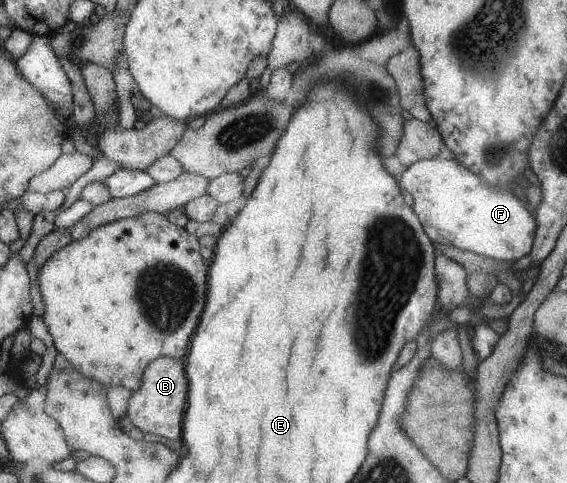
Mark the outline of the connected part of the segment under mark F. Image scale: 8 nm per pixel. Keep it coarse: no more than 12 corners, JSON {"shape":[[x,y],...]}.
{"shape":[[454,158],[397,185],[431,242],[527,257],[537,226]]}

